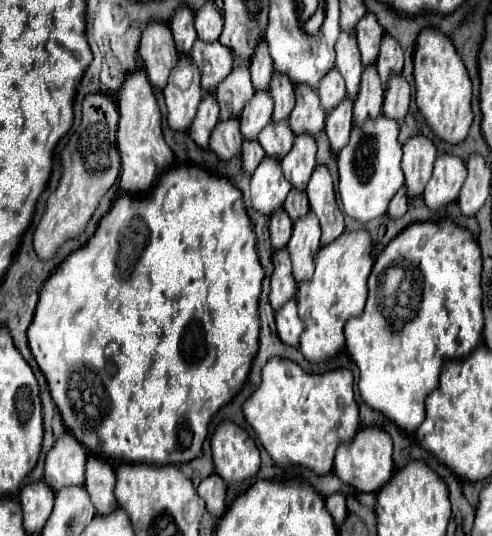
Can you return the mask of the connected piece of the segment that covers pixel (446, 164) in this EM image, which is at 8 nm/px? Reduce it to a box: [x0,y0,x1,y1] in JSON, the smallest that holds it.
[422,154,466,210]

